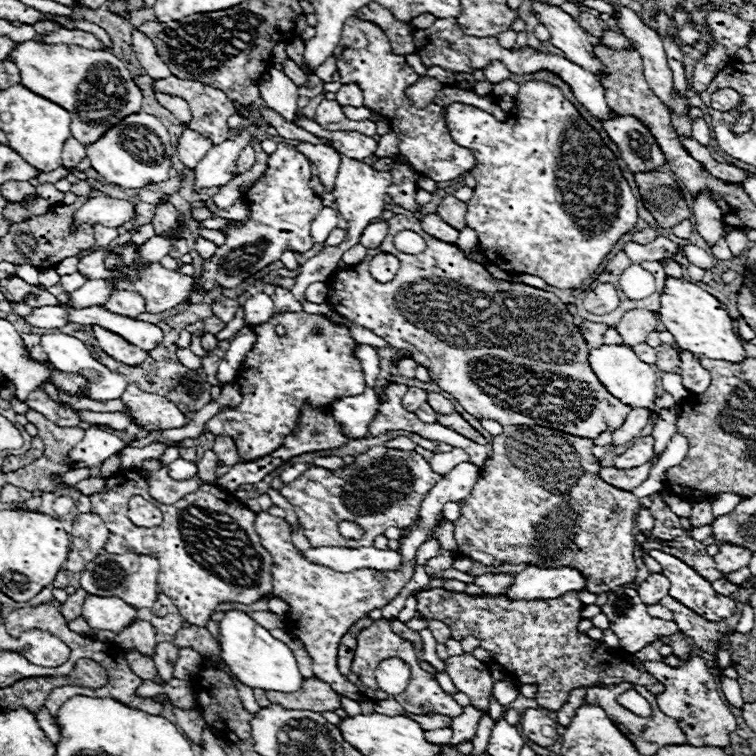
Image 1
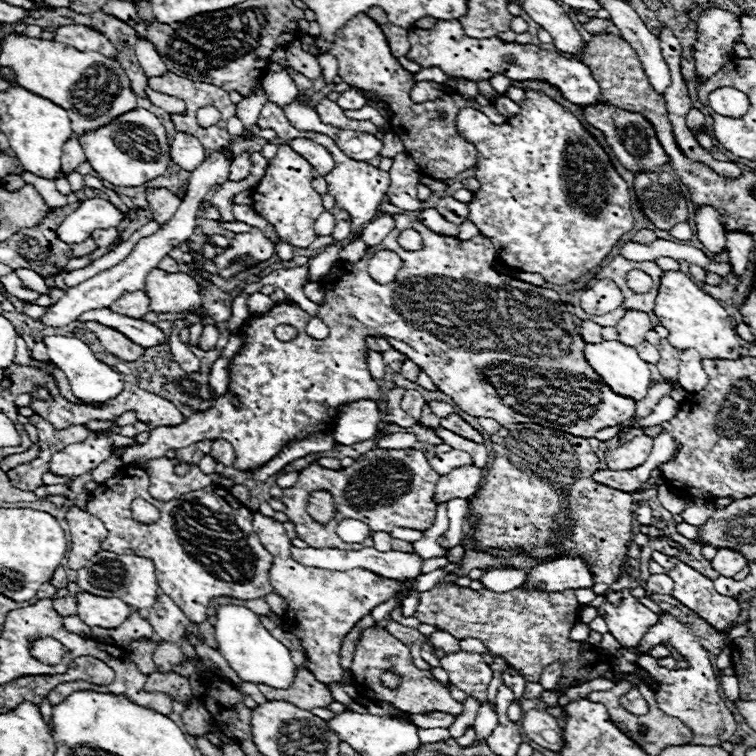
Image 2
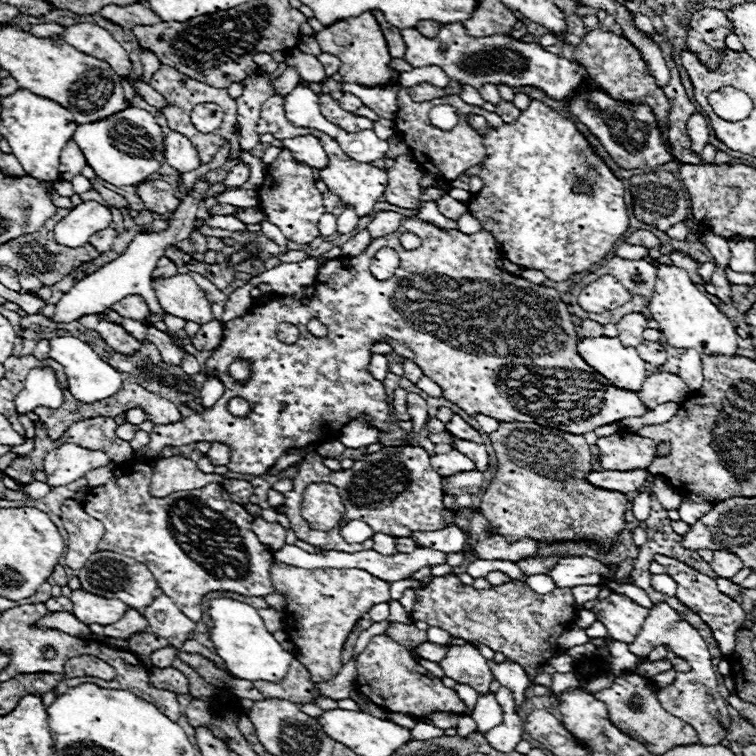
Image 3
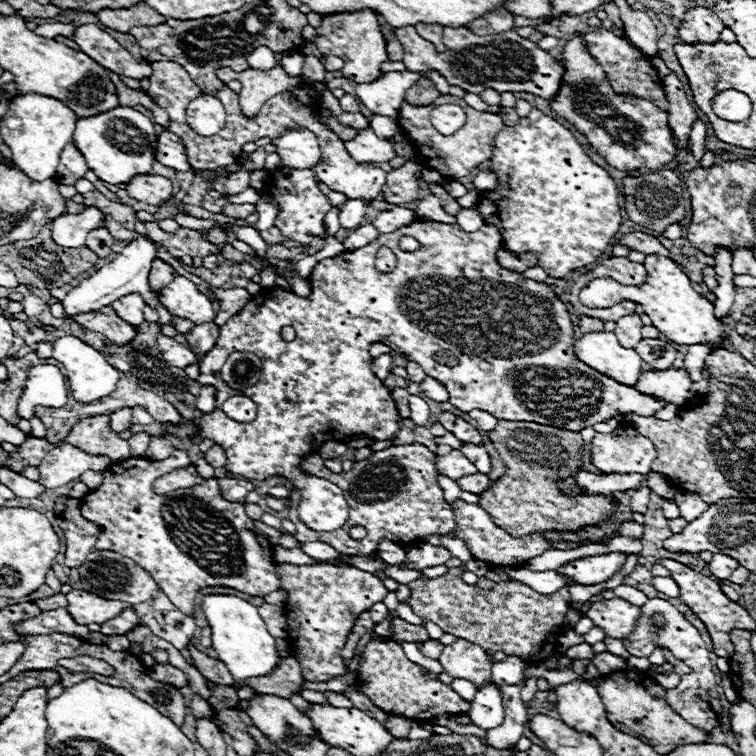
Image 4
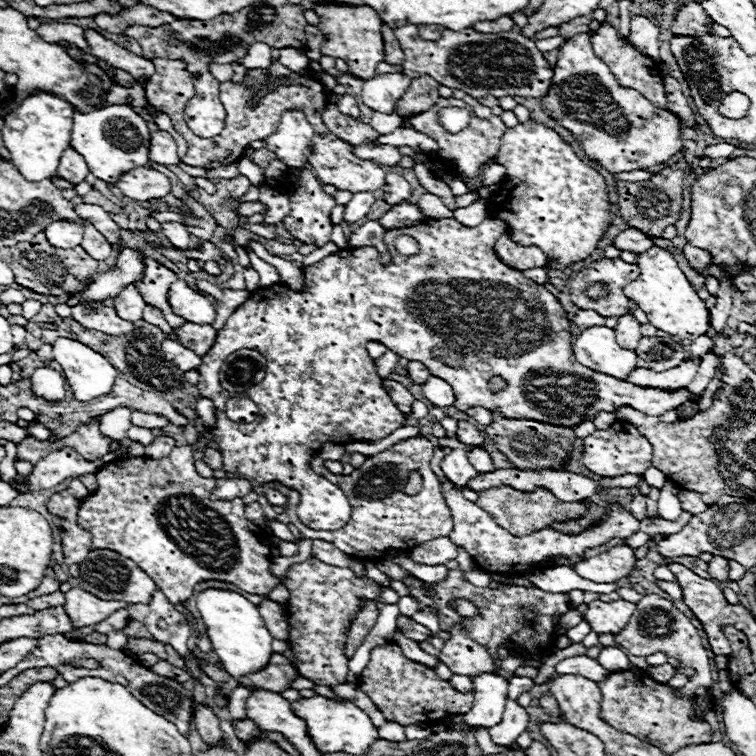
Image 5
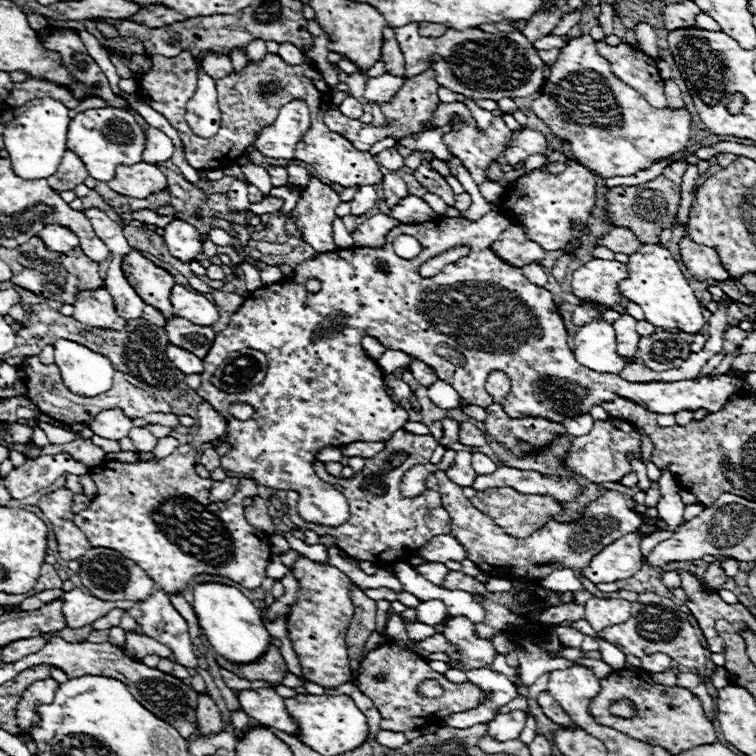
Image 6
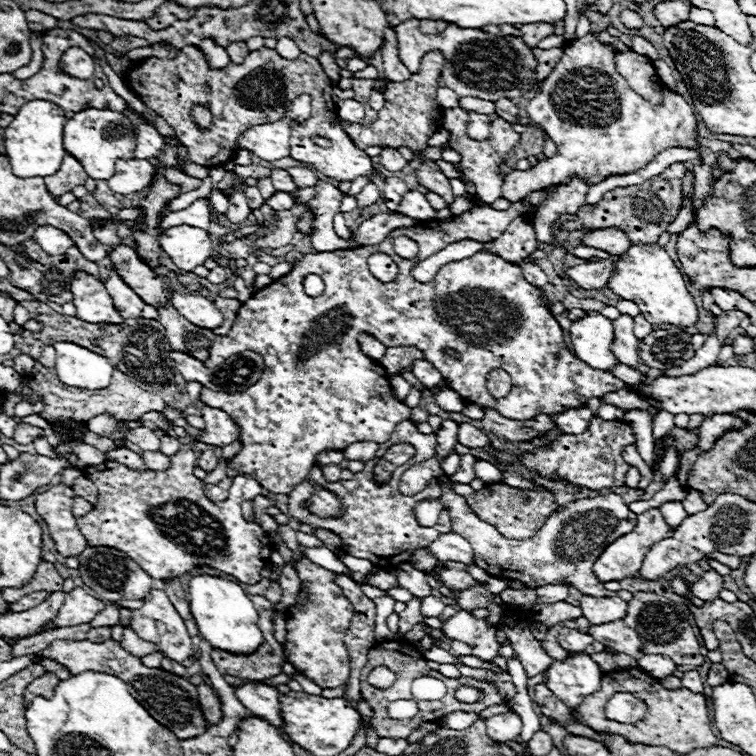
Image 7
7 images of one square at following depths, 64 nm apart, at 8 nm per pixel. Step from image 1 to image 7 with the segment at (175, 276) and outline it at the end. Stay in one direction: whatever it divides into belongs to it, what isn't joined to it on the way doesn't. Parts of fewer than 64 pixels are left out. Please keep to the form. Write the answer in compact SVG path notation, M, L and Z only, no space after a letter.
M172 292L172 304L180 312L180 316L188 318L192 324L196 324L200 328L214 330L224 322L224 318L222 318L220 310L214 306L214 302L210 302L208 298L204 298L200 294Z

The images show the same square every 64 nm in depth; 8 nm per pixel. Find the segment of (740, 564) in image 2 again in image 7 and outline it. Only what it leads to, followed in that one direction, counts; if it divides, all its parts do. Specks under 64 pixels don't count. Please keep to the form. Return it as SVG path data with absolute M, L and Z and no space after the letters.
M710 570L710 572L704 572L704 576L690 586L690 590L692 590L692 594L694 594L696 598L708 602L708 600L712 600L712 598L716 598L716 596L720 594L722 582L724 582L722 576L720 576L718 572Z

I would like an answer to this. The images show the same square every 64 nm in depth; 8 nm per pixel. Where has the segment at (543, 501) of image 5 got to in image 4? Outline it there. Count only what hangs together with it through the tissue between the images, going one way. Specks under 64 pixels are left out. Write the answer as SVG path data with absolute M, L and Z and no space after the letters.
M498 420L496 428L488 432L494 448L502 456L502 462L506 464L504 476L484 490L480 494L478 504L488 510L496 526L504 528L510 536L526 536L526 534L536 534L536 532L548 532L548 530L578 530L584 524L596 524L600 518L608 516L614 512L614 500L606 496L576 496L568 498L560 494L556 480L568 474L578 472L580 462L582 462L582 450L584 450L584 440L580 438L578 432L572 430L562 430L554 426L542 426L536 422L510 422L510 420Z

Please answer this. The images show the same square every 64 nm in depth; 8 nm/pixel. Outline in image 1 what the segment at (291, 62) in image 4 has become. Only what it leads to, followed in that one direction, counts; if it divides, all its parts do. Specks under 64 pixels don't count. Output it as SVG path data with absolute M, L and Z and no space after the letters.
M268 68L264 72L264 78L260 78L260 94L262 100L278 110L288 122L294 120L296 114L296 102L298 102L298 86L282 72Z

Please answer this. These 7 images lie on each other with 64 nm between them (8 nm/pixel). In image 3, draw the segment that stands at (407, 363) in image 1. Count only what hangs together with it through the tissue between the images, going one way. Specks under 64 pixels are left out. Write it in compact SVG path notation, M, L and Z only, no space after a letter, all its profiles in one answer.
M406 360L406 362L404 362L404 376L406 376L410 382L416 384L424 374L422 374L422 370L420 370L412 360Z

